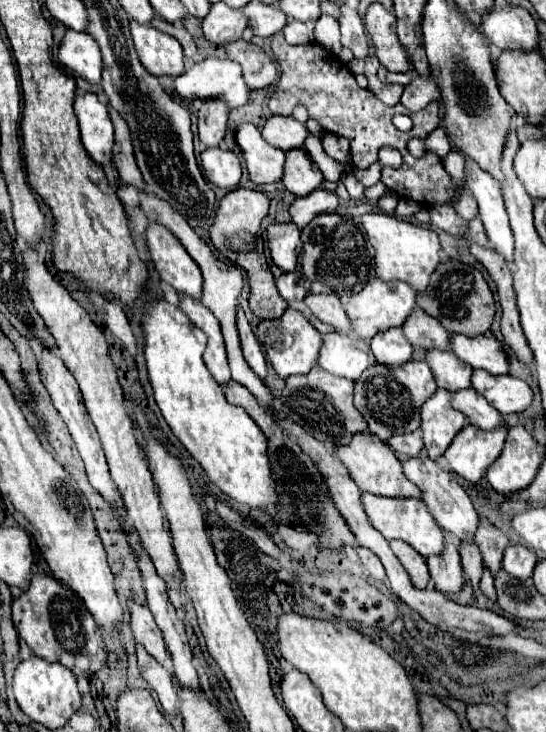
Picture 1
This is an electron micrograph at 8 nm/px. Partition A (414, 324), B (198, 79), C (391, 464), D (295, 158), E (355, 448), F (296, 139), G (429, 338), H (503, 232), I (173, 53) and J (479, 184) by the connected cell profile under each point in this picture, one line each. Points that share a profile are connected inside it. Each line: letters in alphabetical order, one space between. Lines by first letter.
A G
B
C E
D
F
H J
I

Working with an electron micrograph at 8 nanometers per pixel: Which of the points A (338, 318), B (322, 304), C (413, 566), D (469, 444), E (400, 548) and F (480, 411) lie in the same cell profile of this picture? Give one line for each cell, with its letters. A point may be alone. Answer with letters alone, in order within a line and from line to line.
A B
C E
D
F

